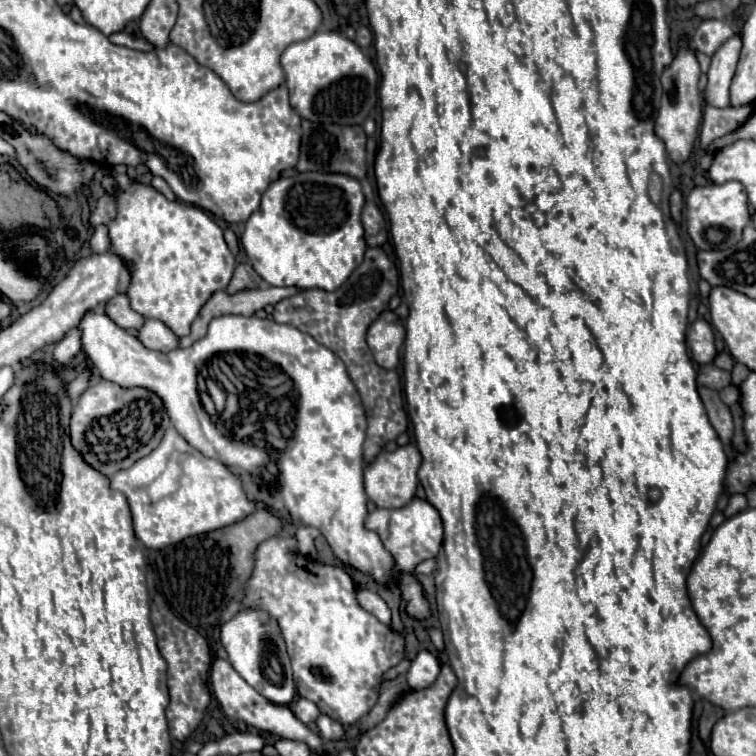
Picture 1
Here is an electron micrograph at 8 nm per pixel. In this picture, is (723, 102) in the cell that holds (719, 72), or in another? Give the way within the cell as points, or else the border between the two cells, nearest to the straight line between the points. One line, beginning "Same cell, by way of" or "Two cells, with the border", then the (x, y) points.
Same cell, by way of (724, 88)

